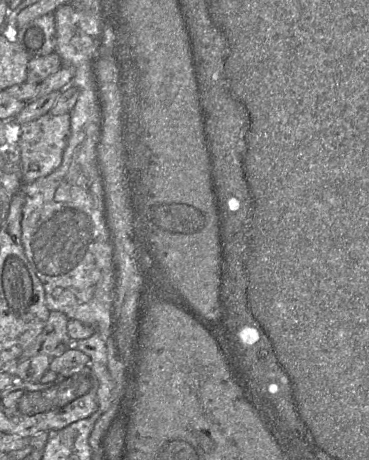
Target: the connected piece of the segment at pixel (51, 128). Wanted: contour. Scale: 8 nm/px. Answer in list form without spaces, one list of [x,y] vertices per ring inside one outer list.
[[[50,113],[20,126],[17,147],[20,155],[22,184],[48,176],[61,164],[63,153],[70,135],[70,114],[52,115]]]

